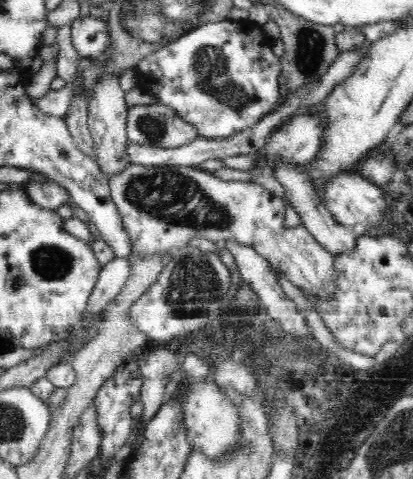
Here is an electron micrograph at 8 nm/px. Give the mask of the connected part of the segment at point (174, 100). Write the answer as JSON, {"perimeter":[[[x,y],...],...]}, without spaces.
{"perimeter":[[[229,18],[208,22],[189,30],[170,45],[158,48],[141,59],[134,67],[136,85],[146,87],[144,90],[147,93],[176,111],[177,117],[192,125],[197,137],[222,141],[256,125],[280,99],[278,75],[282,63],[273,52],[273,43],[261,26]]]}

